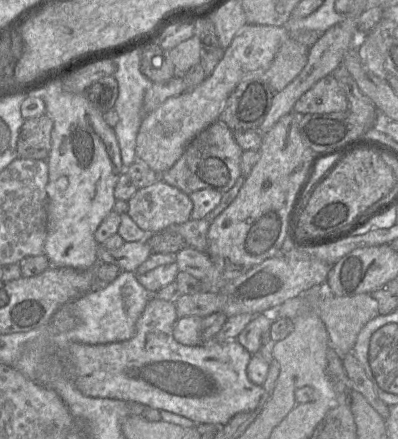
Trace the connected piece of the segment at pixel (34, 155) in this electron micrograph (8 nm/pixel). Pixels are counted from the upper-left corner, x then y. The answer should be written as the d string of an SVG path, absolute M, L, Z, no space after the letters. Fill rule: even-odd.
M46 113L24 119L17 140L18 158L47 160L51 150L53 120Z

